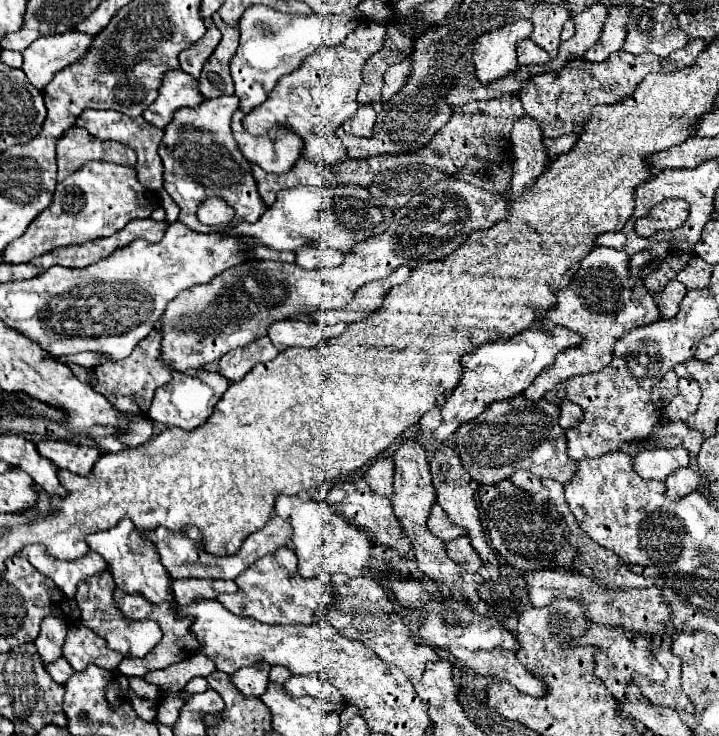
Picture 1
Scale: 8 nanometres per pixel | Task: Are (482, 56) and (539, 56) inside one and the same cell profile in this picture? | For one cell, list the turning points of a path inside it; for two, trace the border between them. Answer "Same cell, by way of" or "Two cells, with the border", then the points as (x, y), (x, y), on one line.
Two cells, with the border (520, 66), (516, 54), (516, 48), (519, 44), (519, 41), (529, 38)

